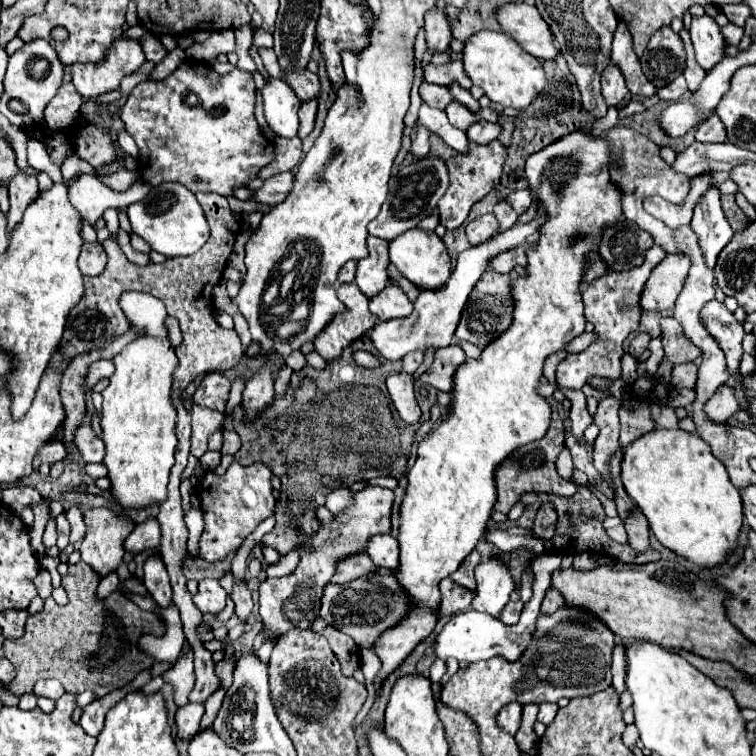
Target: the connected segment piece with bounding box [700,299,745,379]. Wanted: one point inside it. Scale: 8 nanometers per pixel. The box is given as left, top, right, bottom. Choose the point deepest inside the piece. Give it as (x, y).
(726, 330)

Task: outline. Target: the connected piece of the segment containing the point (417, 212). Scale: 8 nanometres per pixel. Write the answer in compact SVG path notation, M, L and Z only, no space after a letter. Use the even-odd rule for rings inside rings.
M425 157L425 159L419 159L411 165L399 167L397 173L391 177L387 201L383 203L383 209L381 209L379 217L373 223L369 223L369 235L377 235L377 237L383 237L383 239L391 241L397 235L409 231L423 217L435 213L437 201L445 195L447 185L449 185L449 175L447 175L445 163L437 157L435 159Z

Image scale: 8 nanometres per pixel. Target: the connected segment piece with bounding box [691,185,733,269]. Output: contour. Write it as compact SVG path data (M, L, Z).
M711 185L701 201L693 209L691 227L699 235L701 249L705 253L707 265L713 269L717 263L717 253L731 241L733 229L725 219L725 213L721 209L721 191L717 185Z

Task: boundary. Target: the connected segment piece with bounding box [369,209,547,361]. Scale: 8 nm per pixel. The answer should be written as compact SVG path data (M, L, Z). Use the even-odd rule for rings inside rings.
M541 209L533 221L515 223L505 233L497 233L495 237L487 239L485 243L473 245L473 247L465 249L463 253L459 253L453 277L449 279L449 285L445 289L441 289L441 293L419 293L419 297L415 301L415 309L413 309L413 313L409 317L405 317L401 321L385 321L385 325L377 323L369 331L369 337L371 337L373 345L375 345L375 349L385 359L399 361L399 359L403 359L403 355L407 355L411 351L417 351L417 349L425 351L429 347L439 349L439 347L451 345L451 339L453 339L453 333L457 329L461 311L463 311L463 307L467 303L467 297L473 291L473 287L477 285L477 281L481 279L481 275L485 273L485 267L489 265L489 261L493 257L497 257L499 253L503 253L503 251L509 251L509 249L515 249L515 247L527 243L537 233L537 229L545 223L545 219L547 219L547 211Z

